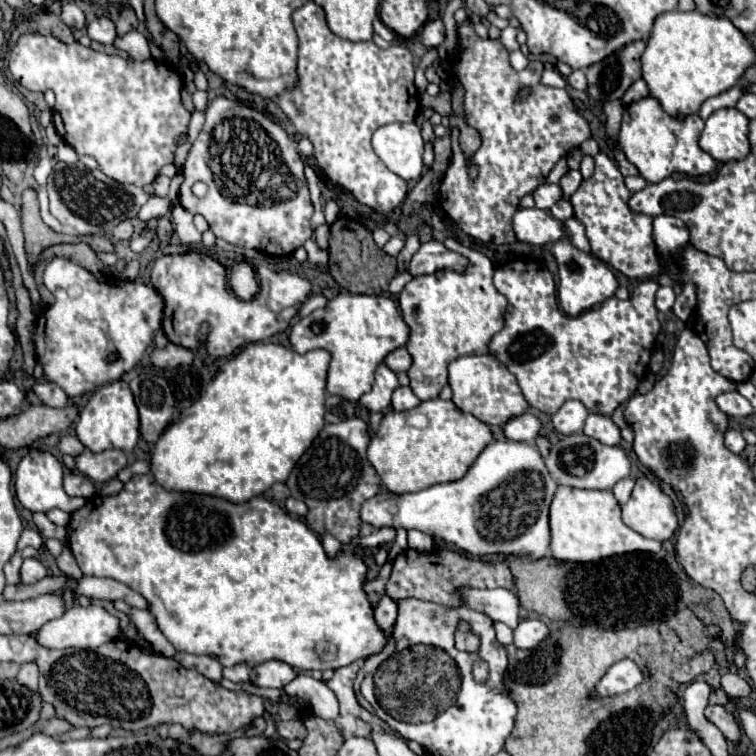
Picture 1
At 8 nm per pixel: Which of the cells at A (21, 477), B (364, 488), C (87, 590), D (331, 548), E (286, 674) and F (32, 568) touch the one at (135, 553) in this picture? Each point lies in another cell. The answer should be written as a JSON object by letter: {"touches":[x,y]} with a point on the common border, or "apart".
{"A":{"touches":[79,507]},"B":{"touches":[311,527]},"C":{"touches":[130,589]},"D":{"touches":[325,551]},"E":{"touches":[278,659]},"F":"apart"}

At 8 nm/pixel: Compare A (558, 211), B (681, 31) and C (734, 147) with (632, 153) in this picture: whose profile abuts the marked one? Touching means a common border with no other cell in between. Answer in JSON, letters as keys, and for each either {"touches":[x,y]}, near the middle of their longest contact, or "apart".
{"A":"apart","B":{"touches":[669,113]},"C":{"touches":[703,149]}}

